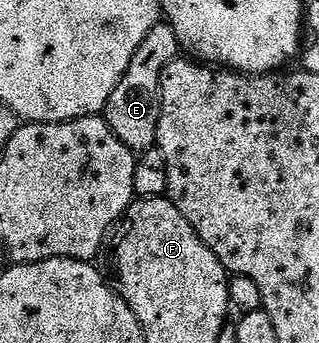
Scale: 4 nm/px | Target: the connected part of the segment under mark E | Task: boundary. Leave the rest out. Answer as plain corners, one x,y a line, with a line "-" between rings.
158,23
148,30
148,38
140,42
140,50
132,58
124,78
120,78
120,86
112,90
112,98
108,98
104,118
108,126
135,154
147,152
158,142
160,126
160,110
162,109
162,71
179,55
180,45
170,25

